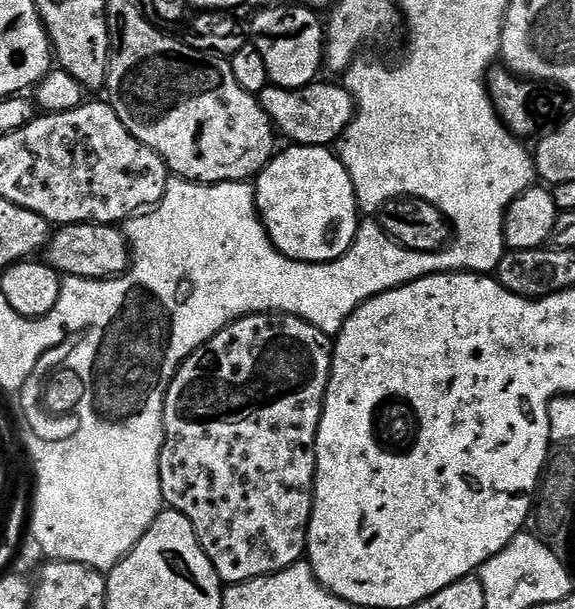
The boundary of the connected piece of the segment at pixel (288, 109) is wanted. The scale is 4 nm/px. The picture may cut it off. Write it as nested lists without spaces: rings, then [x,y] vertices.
[[[315,80],[302,90],[289,90],[276,85],[264,88],[260,101],[264,112],[274,123],[275,131],[296,146],[333,147],[334,141],[341,139],[350,129],[356,113],[354,97],[345,85],[333,86],[330,82]]]

